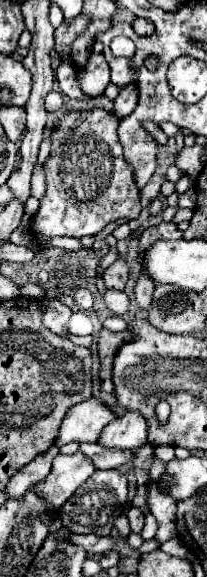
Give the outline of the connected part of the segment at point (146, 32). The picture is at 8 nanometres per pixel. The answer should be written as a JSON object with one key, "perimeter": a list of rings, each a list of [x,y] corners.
{"perimeter":[[[137,18],[133,22],[132,28],[139,36],[151,36],[155,32],[155,24],[151,20],[143,20],[143,18]]]}

